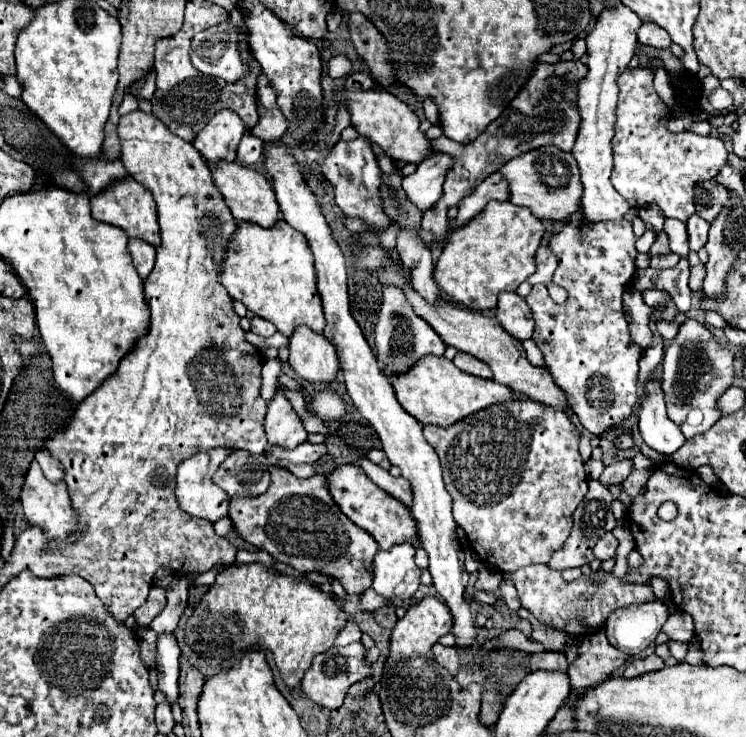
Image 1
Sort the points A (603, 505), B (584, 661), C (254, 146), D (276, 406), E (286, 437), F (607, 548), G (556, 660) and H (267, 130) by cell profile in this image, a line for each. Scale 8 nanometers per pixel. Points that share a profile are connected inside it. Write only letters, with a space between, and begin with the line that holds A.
A
B
C
D E
F
G
H

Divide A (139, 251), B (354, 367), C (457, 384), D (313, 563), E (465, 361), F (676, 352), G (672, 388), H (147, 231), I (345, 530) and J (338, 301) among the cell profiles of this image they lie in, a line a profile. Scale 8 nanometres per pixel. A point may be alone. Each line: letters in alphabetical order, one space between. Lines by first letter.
A
B J
C
D I
E
F G
H

